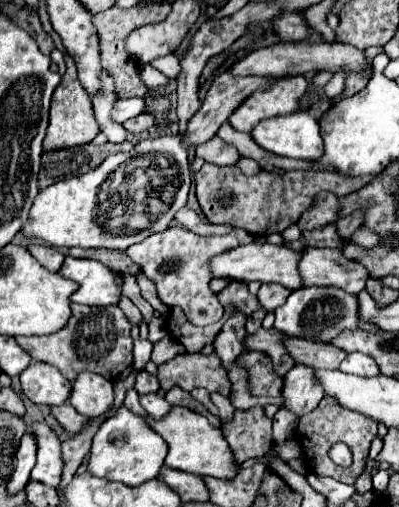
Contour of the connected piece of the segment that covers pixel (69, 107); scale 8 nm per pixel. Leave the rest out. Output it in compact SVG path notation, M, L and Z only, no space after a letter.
M65 52L65 64L67 64L67 72L63 74L59 86L53 92L51 98L51 110L49 110L49 126L47 126L47 136L43 142L43 150L55 150L55 148L71 148L71 146L81 146L91 142L97 132L99 126L93 118L93 108L91 108L91 100L87 90L83 88L83 84L77 78L77 68L73 58Z

